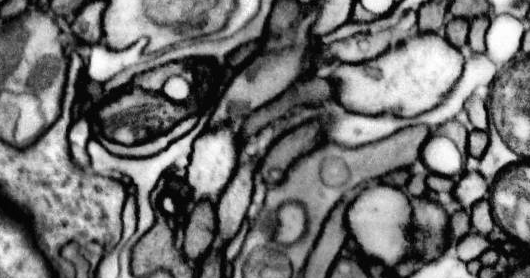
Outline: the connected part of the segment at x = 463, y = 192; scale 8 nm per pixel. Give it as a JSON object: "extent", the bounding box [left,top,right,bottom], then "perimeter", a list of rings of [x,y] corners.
{"extent":[454,171,490,211],"perimeter":[[[468,171],[458,181],[458,185],[454,189],[454,197],[460,203],[460,207],[468,211],[476,201],[480,201],[488,195],[488,189],[490,187],[488,187],[486,179],[478,171]]]}

